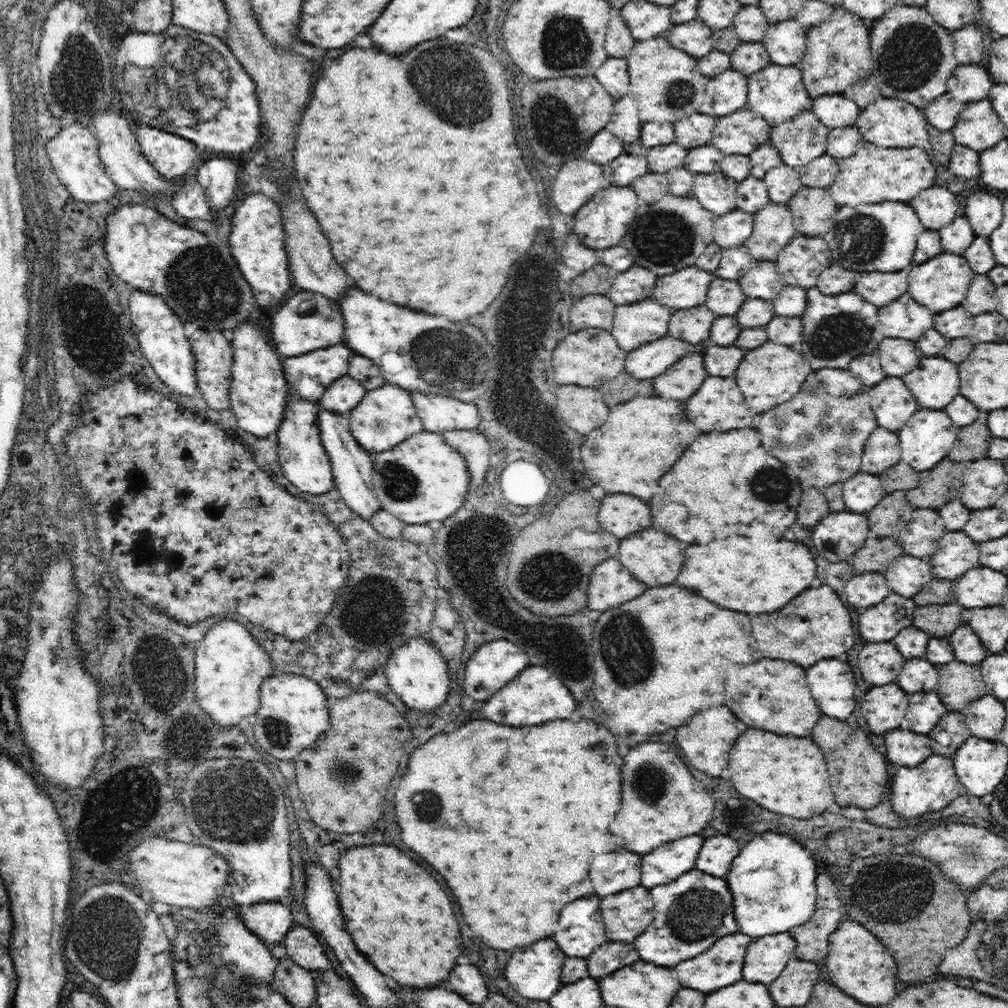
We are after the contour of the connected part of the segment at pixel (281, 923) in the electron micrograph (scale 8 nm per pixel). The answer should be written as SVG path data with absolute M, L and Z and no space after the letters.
M262 901L241 909L241 918L248 930L268 945L282 944L286 932L292 929L292 913L284 903Z

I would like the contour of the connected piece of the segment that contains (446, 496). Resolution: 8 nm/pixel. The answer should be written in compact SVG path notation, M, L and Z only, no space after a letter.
M422 430L391 449L376 454L373 460L373 487L382 509L408 524L427 524L432 520L443 522L452 516L469 492L470 471L465 456L450 446L441 433Z

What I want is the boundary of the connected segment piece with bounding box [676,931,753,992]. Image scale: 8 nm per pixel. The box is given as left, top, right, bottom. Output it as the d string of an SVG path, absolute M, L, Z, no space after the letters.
M740 931L729 934L726 938L720 938L720 942L716 942L712 948L708 948L700 956L695 956L692 960L680 962L680 966L676 966L680 984L684 988L694 988L694 990L702 990L702 992L714 992L718 988L730 986L734 982L738 982L742 978L742 966L744 966L744 956L746 956L746 948L752 942L752 938Z

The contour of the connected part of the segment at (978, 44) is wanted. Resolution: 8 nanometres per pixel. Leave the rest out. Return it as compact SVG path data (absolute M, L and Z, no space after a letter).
M974 26L951 31L954 39L954 56L959 65L978 64L984 56L982 34Z

